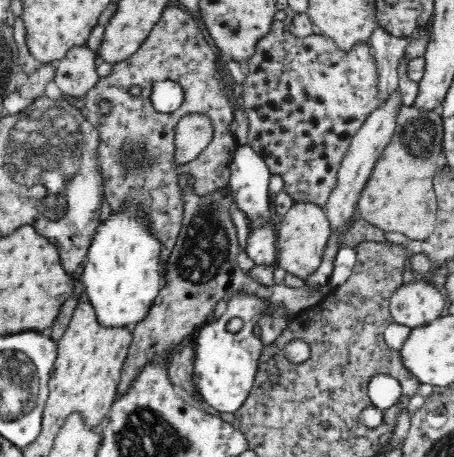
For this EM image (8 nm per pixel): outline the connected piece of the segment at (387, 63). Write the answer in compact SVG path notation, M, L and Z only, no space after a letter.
M377 27L367 44L374 49L373 57L378 70L379 100L384 100L399 86L398 65L409 44L409 38L395 38Z

